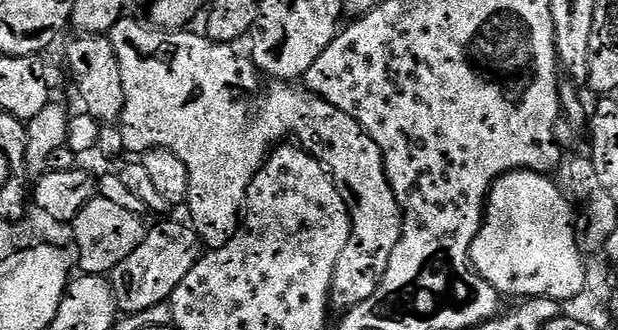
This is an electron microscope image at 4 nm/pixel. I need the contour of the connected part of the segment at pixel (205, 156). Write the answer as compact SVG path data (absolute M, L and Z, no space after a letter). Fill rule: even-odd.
M123 18L109 32L120 62L120 78L124 82L124 110L120 127L125 151L141 154L149 148L172 150L172 154L188 166L188 209L194 215L193 227L203 230L220 227L222 220L230 224L234 216L243 215L248 188L256 173L262 169L268 150L281 145L285 136L294 136L293 143L303 152L309 152L329 171L350 212L350 231L344 250L340 250L330 287L331 305L335 309L349 310L360 306L360 302L368 302L368 298L380 290L380 282L384 282L384 274L388 274L388 262L392 262L392 250L396 250L396 242L400 242L402 237L402 207L386 177L380 146L376 146L352 114L344 114L340 106L332 106L332 102L305 87L290 82L274 82L262 96L264 80L249 55L242 53L241 56L237 47L217 44L209 36L197 36L192 31L163 31L146 22L141 24L138 20ZM250 116L262 116L262 124L258 120L250 120Z

